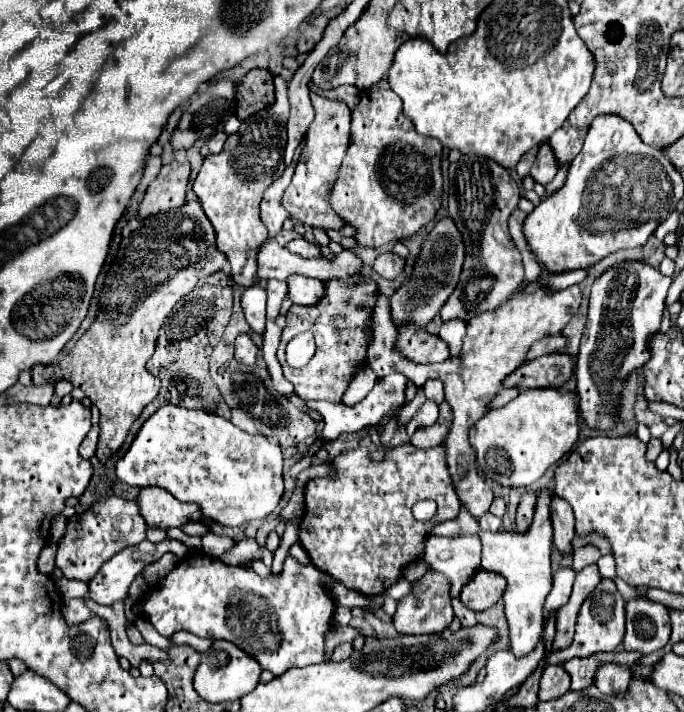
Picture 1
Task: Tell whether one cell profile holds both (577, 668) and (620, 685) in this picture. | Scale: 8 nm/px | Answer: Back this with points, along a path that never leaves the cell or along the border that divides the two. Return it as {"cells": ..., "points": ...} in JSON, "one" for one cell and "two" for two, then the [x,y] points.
{"cells":"two","points":[[594,684],[596,671],[604,663],[619,663],[630,668]]}

